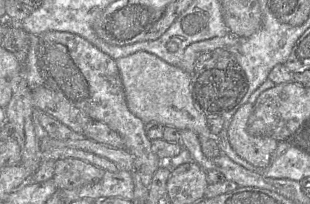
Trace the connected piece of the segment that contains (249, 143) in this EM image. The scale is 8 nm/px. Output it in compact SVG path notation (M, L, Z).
M243 104L233 116L228 129L228 140L236 153L248 163L266 168L279 142L268 136L254 136L248 132L248 120L254 111L254 104Z

